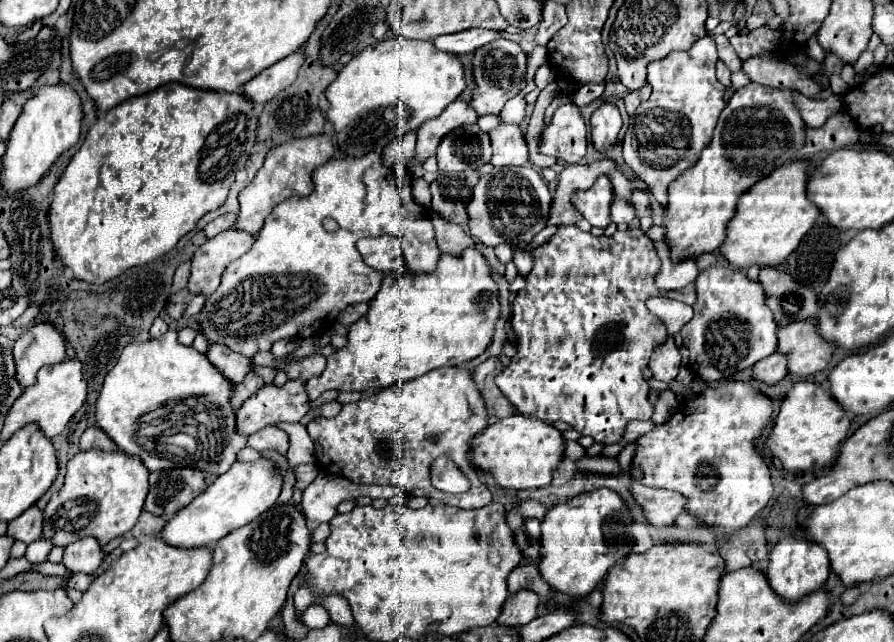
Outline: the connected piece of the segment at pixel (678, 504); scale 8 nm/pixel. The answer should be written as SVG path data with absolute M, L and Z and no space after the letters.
M632 483L632 495L638 499L638 503L644 509L646 519L656 525L674 525L676 517L684 513L686 509L686 497L676 493L676 491L666 491L666 489L652 489L642 483Z

